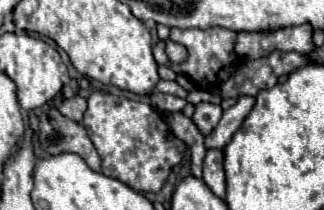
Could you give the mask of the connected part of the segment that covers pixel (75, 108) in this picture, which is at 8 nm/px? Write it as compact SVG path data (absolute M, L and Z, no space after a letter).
M74 96L70 100L64 100L64 104L60 106L60 112L74 122L82 122L82 116L86 112L86 100L82 96Z

